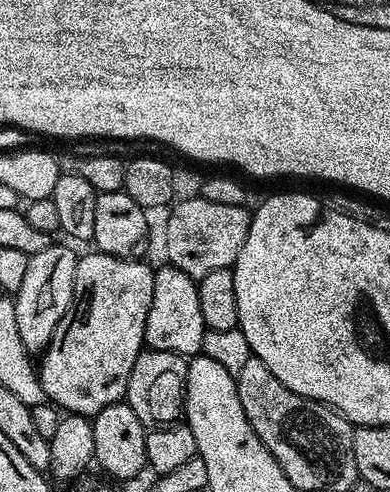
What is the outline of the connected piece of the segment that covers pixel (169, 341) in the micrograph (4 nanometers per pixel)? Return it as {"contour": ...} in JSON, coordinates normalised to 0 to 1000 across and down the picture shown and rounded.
{"contour":[[[408,541],[395,555],[390,620],[379,628],[374,654],[374,697],[403,713],[441,713],[469,726],[495,726],[515,715],[531,669],[523,636],[513,636],[503,569],[459,543]]]}

